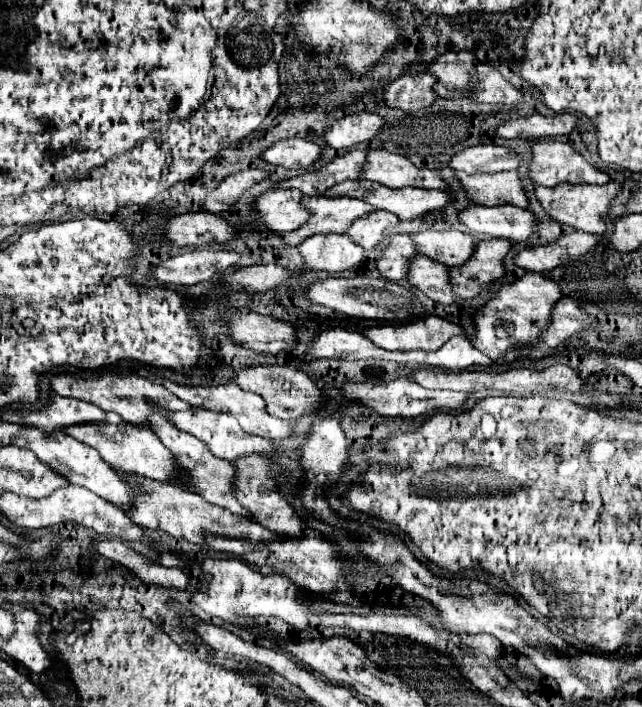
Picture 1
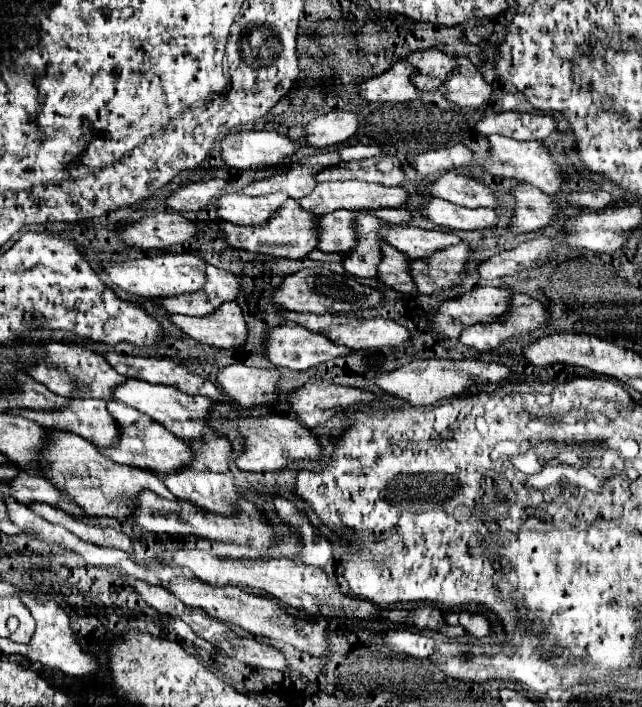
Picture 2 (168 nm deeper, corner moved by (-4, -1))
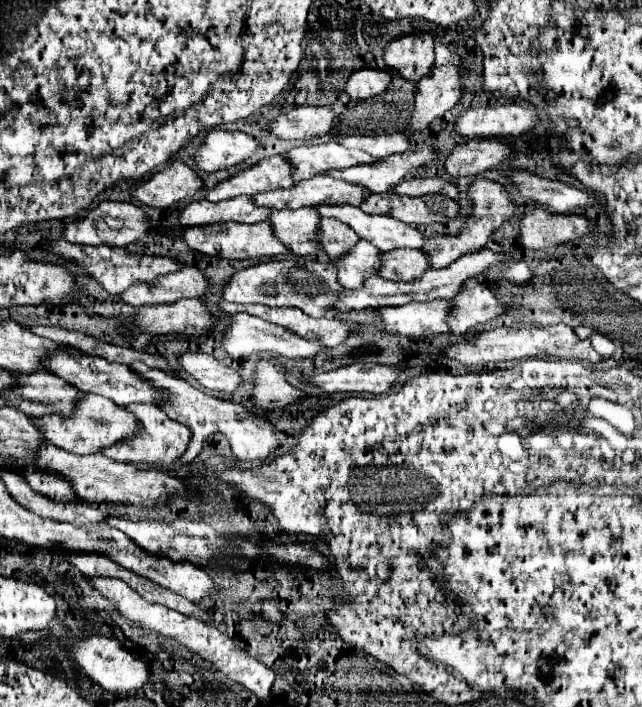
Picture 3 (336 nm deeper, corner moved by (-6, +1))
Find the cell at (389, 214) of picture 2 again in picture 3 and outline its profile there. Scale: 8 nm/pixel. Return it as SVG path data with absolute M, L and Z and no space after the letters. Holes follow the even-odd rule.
M371 194L371 198L361 204L361 210L367 214L391 216L407 224L447 224L459 218L461 206L455 200L443 200L441 194L419 198L397 194Z

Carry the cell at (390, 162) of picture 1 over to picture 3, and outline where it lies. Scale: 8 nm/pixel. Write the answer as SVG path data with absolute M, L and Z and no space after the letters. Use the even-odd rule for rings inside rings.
M327 142L319 146L299 146L285 152L293 164L293 180L307 180L317 174L325 174L327 170L345 170L351 166L359 166L361 162L375 162L369 154L361 150L349 150L337 142Z

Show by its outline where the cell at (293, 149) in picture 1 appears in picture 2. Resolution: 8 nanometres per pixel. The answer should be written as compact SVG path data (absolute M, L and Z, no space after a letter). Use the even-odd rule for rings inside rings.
M249 130L249 132L235 132L221 140L221 158L229 168L235 170L267 170L269 166L279 164L283 158L291 156L299 146L307 146L305 140L293 140L289 136L283 136L279 132L267 132L267 130Z

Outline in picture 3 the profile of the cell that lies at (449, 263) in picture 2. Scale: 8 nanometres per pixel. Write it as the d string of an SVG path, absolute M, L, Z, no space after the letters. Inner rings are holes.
M411 248L383 252L381 264L383 264L381 268L383 278L401 282L413 282L415 278L423 278L423 274L431 268L431 264L427 262L427 254L423 254L423 250L411 250Z

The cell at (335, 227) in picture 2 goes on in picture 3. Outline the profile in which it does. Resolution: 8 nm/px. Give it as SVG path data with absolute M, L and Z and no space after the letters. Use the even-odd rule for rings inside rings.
M299 208L299 210L273 210L271 216L271 226L275 230L275 236L297 256L309 256L317 254L319 250L319 230L317 224L321 222L319 212L315 208Z

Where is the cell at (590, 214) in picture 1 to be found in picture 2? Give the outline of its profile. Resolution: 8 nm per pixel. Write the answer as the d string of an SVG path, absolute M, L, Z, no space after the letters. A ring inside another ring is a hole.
M517 184L509 190L509 194L515 198L515 212L511 224L507 226L509 232L535 232L557 220L557 200L549 194L535 190L531 184Z

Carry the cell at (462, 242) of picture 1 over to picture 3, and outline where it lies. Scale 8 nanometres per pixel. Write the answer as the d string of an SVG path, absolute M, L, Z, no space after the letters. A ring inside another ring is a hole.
M317 206L317 210L323 218L337 218L349 224L363 240L375 244L381 252L397 248L423 248L425 242L425 236L417 228L389 216L371 216L353 206Z

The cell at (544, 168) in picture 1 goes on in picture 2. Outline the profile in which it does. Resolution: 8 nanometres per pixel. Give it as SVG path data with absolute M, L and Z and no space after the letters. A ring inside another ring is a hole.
M493 134L493 136L489 136L489 152L491 152L491 158L489 158L489 168L487 170L493 176L515 178L515 180L531 184L531 186L535 186L541 192L551 194L551 196L555 196L561 190L561 184L565 182L563 174L561 174L561 168L551 160L549 150L537 140L517 142L513 138L505 138L505 136Z

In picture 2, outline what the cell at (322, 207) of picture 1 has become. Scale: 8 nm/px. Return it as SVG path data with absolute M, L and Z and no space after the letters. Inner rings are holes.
M287 198L273 216L265 224L259 226L237 226L229 224L225 220L219 220L219 232L223 240L235 248L235 250L247 250L247 252L257 252L257 254L269 254L275 258L293 258L293 260L303 260L311 250L317 246L317 232L313 232L313 220L315 216L311 212L305 212L303 208L297 208L297 202L293 198Z

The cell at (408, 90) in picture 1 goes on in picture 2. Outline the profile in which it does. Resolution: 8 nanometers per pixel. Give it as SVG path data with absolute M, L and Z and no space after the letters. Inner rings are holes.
M407 60L395 62L387 72L357 84L357 94L367 102L409 102L419 96L409 76L413 66Z

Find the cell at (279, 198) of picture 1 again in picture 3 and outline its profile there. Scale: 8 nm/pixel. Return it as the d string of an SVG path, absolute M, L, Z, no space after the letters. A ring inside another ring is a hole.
M231 198L223 202L197 200L191 202L181 214L181 226L205 226L213 222L243 222L255 224L267 220L271 214L269 206L255 206L251 198Z

